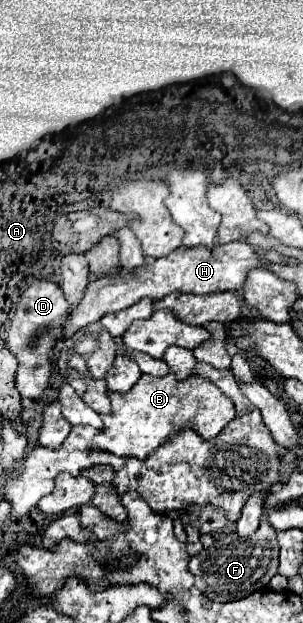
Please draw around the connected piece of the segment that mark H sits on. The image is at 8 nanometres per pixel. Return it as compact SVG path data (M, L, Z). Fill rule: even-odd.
M233 241L227 245L215 245L213 249L207 249L203 245L195 245L195 247L179 247L173 253L155 259L149 265L139 265L137 269L129 271L129 273L117 273L117 275L107 275L107 277L99 277L95 281L91 281L87 285L87 291L81 299L81 303L77 305L77 309L71 309L67 319L61 323L61 337L71 337L75 335L79 329L99 321L101 317L109 315L109 313L117 313L125 307L131 307L133 303L141 301L143 297L151 297L151 299L163 299L173 291L179 293L195 293L195 295L207 295L207 293L215 293L215 291L235 291L241 289L247 271L259 267L257 261L257 253L251 245L243 243L243 241Z

